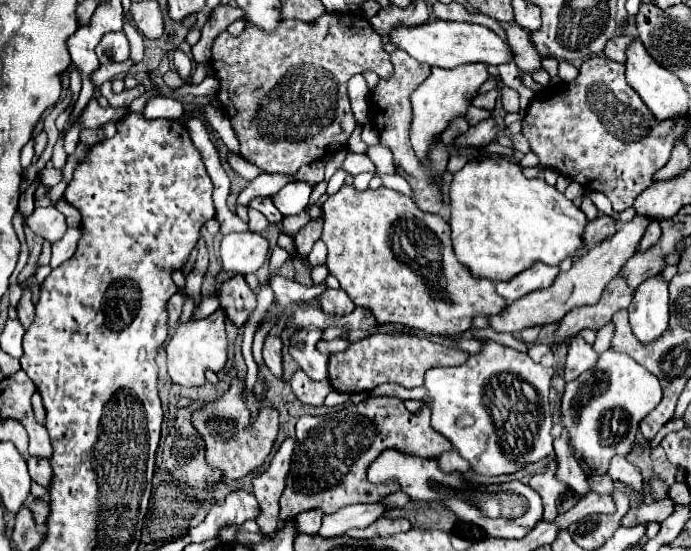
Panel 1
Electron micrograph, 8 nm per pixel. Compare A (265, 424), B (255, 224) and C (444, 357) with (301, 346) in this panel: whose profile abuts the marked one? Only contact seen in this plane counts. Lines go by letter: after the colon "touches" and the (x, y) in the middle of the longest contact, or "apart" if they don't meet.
A: apart
B: apart
C: touches (327, 366)

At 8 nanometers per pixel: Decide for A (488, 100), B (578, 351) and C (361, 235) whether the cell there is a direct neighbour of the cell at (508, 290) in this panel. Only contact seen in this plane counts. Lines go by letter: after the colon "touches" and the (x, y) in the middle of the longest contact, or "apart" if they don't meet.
A: apart
B: apart
C: touches (500, 295)

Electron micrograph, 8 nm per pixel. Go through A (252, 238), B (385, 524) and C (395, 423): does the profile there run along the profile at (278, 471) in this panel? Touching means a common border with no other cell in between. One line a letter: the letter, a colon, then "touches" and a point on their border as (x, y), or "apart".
A: apart
B: apart
C: touches (285, 480)

